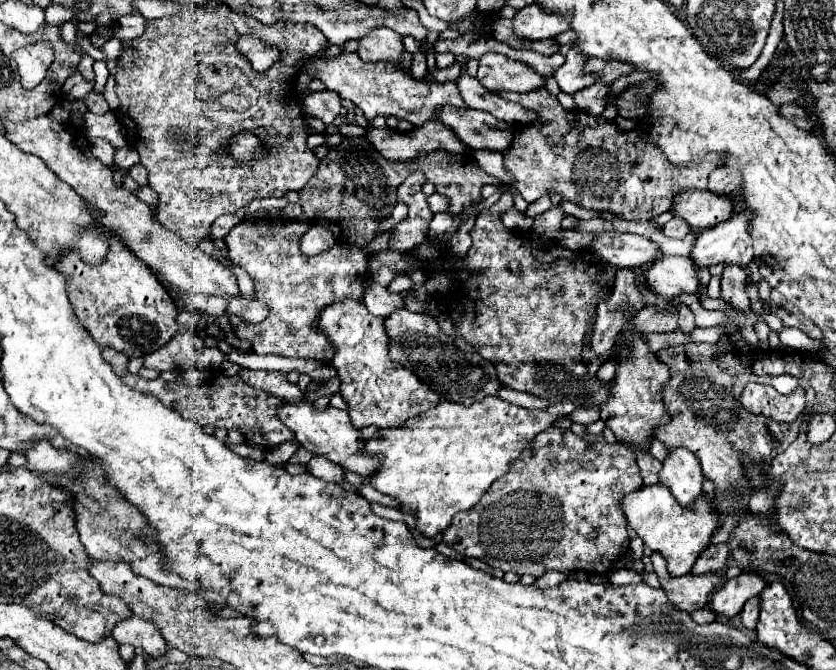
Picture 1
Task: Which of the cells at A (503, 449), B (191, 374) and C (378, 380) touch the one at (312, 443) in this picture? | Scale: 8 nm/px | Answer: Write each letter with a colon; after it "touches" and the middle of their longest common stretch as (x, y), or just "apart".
A: touches (369, 457)
B: touches (283, 422)
C: touches (351, 421)

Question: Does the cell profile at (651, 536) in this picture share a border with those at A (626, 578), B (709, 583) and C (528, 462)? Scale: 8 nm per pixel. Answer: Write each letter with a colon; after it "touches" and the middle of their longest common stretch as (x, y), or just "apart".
A: apart
B: touches (667, 567)
C: touches (622, 502)

